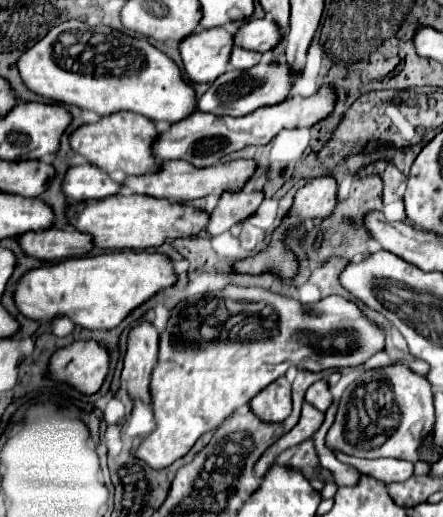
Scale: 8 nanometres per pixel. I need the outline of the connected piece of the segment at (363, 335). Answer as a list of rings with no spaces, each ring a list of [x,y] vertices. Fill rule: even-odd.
[[[234,290],[222,294],[222,298],[226,298],[226,304],[230,306],[230,310],[224,320],[210,318],[210,320],[214,320],[212,326],[208,324],[206,296],[192,298],[190,302],[184,302],[172,310],[168,328],[160,336],[160,358],[156,364],[156,372],[152,372],[152,382],[150,382],[152,412],[156,416],[158,426],[138,446],[136,456],[140,460],[150,464],[152,468],[170,466],[172,462],[182,458],[204,432],[218,428],[238,406],[248,404],[254,398],[254,394],[258,394],[270,382],[284,376],[290,366],[296,366],[300,370],[310,370],[310,372],[320,372],[320,370],[328,370],[328,368],[360,366],[376,352],[382,352],[386,346],[384,328],[374,324],[352,300],[346,300],[342,296],[326,296],[320,302],[302,306],[294,298],[272,294],[268,290],[264,294],[266,296],[262,296],[262,304],[266,304],[274,310],[274,326],[262,326],[260,340],[236,338],[238,332],[242,330],[242,314],[246,316],[246,322],[248,322],[248,310],[252,304],[238,302],[240,306],[234,306],[234,300],[236,300]]]

